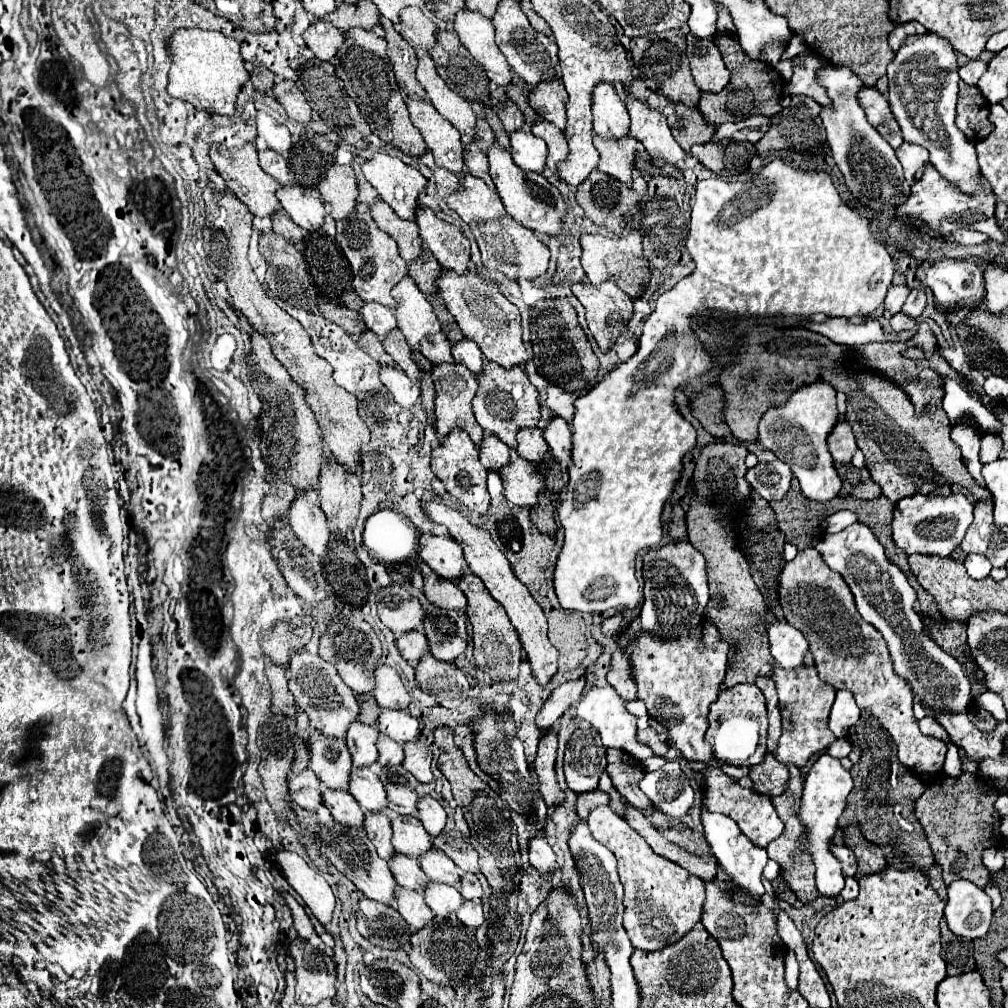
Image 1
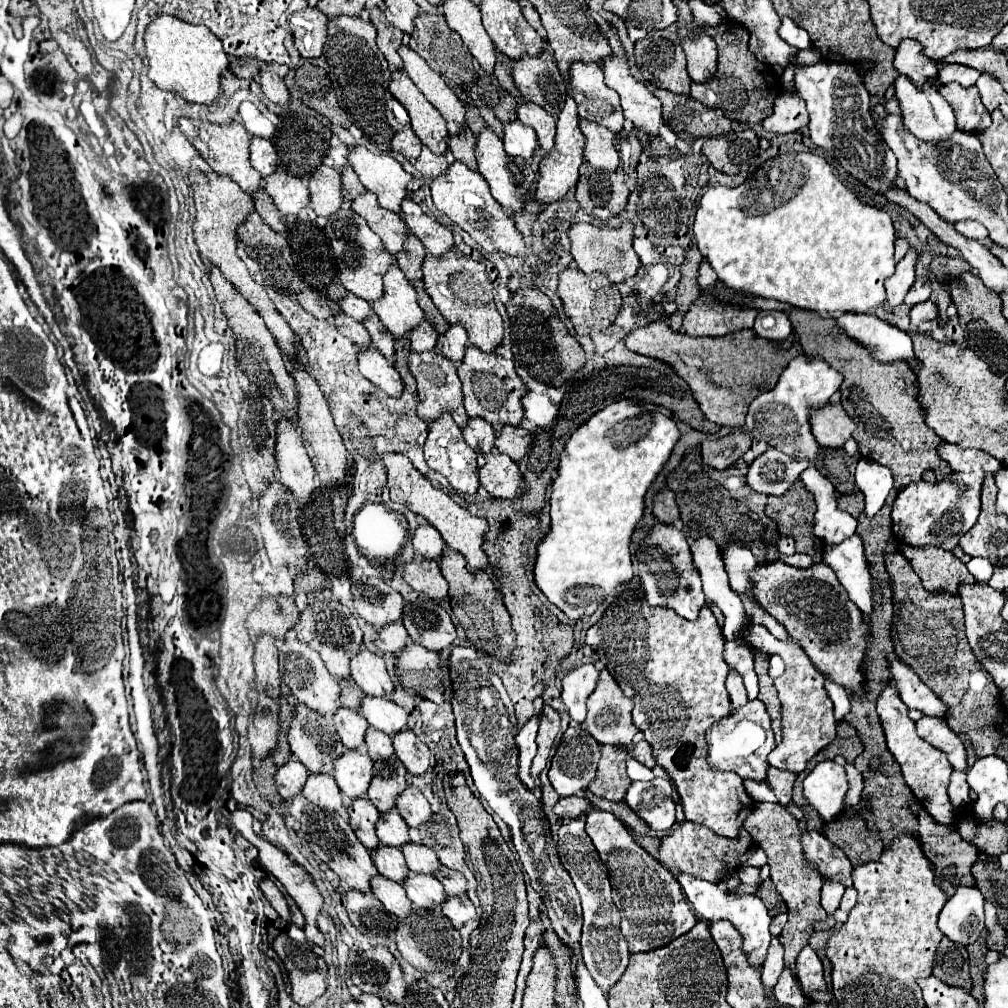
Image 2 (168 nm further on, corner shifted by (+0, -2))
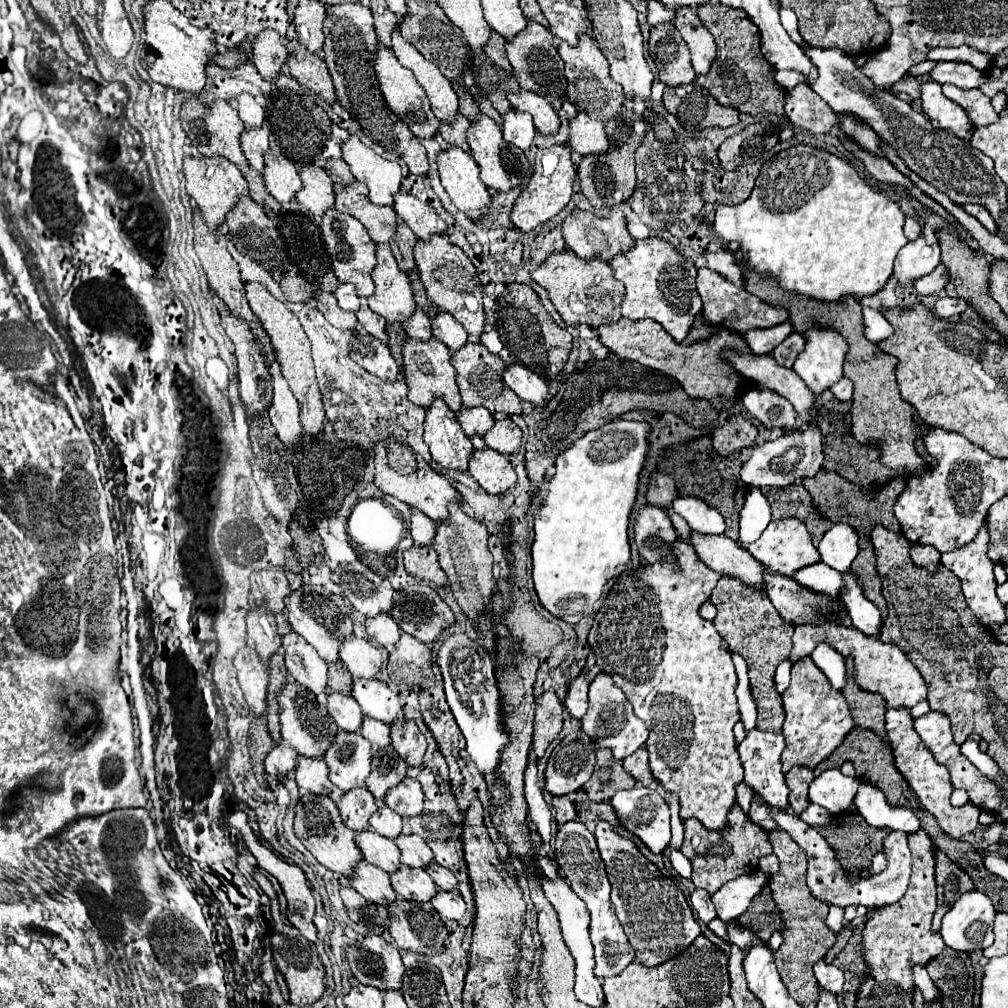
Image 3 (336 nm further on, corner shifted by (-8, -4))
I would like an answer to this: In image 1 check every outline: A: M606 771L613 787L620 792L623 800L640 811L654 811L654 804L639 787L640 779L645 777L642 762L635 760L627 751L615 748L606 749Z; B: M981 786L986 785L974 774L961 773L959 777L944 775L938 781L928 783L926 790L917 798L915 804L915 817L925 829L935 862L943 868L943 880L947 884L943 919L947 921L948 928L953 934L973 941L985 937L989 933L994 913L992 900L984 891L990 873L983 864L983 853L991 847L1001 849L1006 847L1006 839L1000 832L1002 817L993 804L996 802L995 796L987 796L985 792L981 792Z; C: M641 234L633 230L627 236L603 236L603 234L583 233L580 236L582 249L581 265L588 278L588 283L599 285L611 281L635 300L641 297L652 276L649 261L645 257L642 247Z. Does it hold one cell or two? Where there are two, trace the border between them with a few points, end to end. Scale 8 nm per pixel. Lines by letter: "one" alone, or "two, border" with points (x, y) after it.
A: one
B: two, border (947, 885), (955, 879), (964, 878), (983, 889)
C: one

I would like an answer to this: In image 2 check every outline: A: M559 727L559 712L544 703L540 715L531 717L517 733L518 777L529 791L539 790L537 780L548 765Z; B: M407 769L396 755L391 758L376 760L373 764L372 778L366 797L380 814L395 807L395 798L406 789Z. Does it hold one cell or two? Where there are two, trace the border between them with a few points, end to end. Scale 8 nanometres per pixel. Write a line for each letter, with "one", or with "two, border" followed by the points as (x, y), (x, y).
A: two, border (540, 715), (535, 736), (536, 751), (529, 768), (530, 774), (536, 780)
B: one

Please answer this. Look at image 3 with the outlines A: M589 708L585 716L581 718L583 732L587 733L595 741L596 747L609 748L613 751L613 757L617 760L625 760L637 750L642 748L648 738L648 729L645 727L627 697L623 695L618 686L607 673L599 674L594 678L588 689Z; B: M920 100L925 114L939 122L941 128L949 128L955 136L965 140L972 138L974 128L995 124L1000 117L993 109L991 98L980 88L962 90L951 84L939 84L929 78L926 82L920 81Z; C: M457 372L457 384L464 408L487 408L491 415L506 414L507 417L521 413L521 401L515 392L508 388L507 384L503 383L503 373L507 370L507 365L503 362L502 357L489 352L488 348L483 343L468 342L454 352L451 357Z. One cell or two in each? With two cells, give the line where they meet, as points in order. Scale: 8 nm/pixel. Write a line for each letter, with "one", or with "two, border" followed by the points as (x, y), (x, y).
A: one
B: two, border (942, 85), (942, 92), (966, 113), (967, 119), (974, 127)
C: one

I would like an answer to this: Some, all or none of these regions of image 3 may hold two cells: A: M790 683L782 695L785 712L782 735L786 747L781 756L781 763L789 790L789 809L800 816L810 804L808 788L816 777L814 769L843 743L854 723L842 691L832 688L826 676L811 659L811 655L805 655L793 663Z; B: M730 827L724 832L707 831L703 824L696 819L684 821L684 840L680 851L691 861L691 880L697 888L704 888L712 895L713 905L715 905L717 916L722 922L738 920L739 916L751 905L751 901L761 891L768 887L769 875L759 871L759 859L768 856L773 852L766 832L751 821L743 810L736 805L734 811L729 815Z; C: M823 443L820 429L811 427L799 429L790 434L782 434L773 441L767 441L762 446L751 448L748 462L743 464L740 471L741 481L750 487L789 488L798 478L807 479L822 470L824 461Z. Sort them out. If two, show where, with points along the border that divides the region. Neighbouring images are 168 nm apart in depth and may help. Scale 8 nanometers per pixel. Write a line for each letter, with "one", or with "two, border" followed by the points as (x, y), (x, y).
A: two, border (813, 769), (795, 765), (784, 773)
B: two, border (758, 871), (730, 879), (712, 895)
C: one

